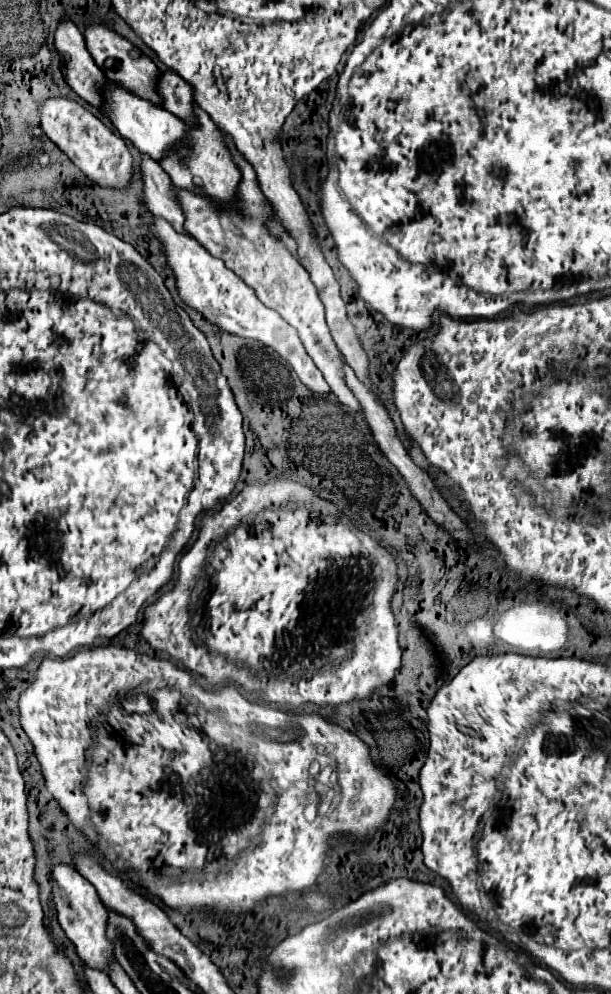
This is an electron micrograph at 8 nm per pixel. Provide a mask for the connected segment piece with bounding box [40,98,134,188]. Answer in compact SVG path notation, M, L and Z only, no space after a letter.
M50 98L40 108L42 128L48 138L84 172L88 180L102 188L128 188L134 178L134 160L122 136L104 126L94 114L68 98Z

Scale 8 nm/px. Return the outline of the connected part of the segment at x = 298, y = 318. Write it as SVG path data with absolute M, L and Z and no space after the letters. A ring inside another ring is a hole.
M224 134L224 136L226 136L226 142L232 150L232 156L234 156L238 168L242 170L242 182L238 188L238 212L232 214L232 210L218 210L216 202L210 200L210 196L206 196L206 194L194 194L188 190L174 188L176 194L180 196L180 202L182 202L182 208L186 214L186 230L190 234L194 234L194 238L202 246L206 246L206 250L210 254L224 260L226 268L230 268L240 278L244 278L244 282L256 292L256 296L260 298L260 302L264 306L276 310L288 324L292 324L298 330L308 356L314 360L318 370L324 374L324 380L330 384L338 402L348 406L350 410L362 414L362 406L358 406L356 396L344 382L344 360L328 332L328 326L324 320L324 306L318 298L318 292L316 292L308 272L292 256L292 252L284 246L284 242L268 230L268 222L272 220L272 214L270 214L264 194L258 188L256 174L252 168L246 166L244 158L236 152L232 138L228 134Z

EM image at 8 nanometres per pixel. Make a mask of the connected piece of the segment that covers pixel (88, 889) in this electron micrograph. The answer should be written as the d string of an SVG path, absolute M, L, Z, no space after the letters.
M58 864L54 866L52 876L54 876L52 894L54 894L60 926L64 928L66 936L74 942L76 952L82 958L82 962L94 970L108 974L108 964L114 960L114 946L110 946L110 940L106 938L108 910L98 898L96 888L86 878L82 878L82 874L78 874L78 870L74 870L72 866Z

